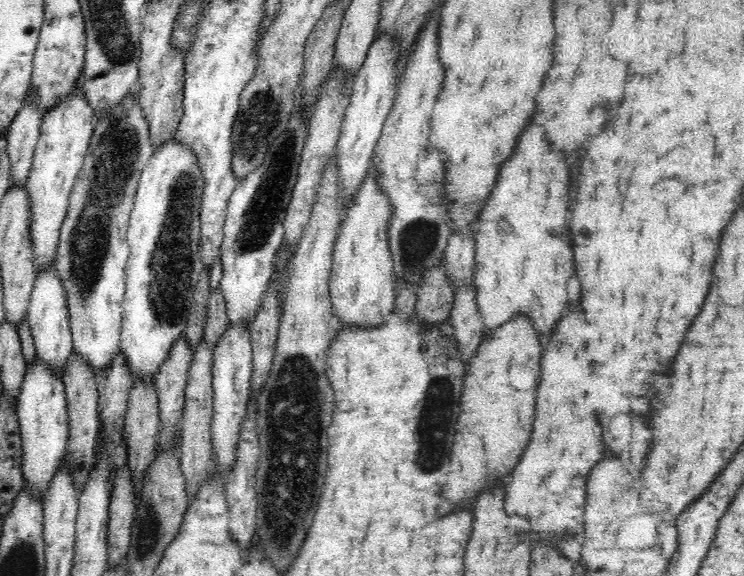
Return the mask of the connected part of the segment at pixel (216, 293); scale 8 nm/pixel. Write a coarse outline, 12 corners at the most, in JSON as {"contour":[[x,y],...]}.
{"contour":[[210,292],[204,341],[216,348],[228,328],[222,293]]}

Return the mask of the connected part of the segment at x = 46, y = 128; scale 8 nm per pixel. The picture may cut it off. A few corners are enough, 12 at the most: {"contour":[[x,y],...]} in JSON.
{"contour":[[84,86],[41,117],[25,190],[35,274],[57,257],[95,130]]}

